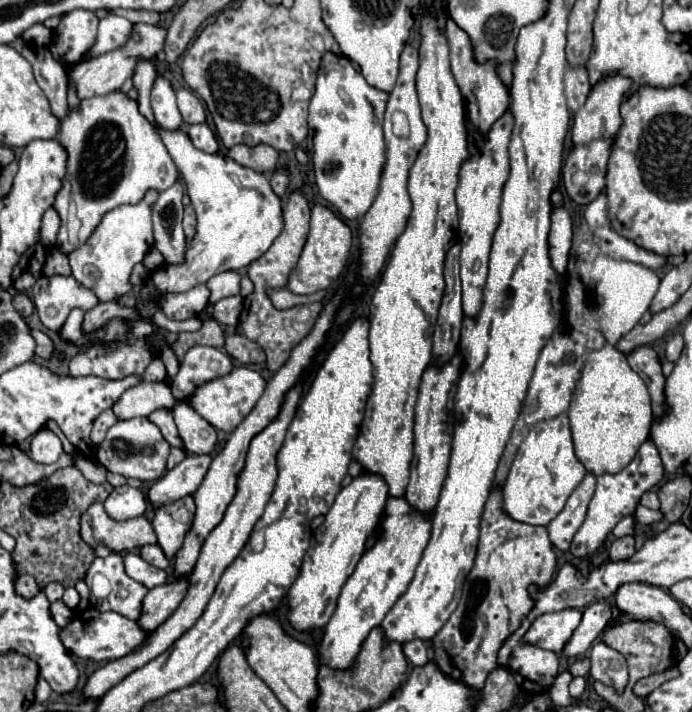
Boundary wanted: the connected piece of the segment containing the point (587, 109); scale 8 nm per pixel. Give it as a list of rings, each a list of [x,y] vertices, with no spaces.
[[[607,75],[603,79],[599,79],[593,87],[591,93],[587,97],[587,103],[575,113],[573,117],[573,127],[571,127],[571,135],[573,135],[573,143],[591,143],[595,139],[613,139],[615,133],[621,127],[621,115],[619,115],[619,107],[623,103],[625,91],[629,91],[631,87],[631,79],[623,77],[623,75]]]

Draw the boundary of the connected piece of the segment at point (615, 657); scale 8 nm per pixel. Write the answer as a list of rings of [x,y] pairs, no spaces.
[[[595,643],[591,647],[591,677],[597,681],[603,681],[605,685],[615,687],[619,693],[627,685],[627,663],[625,657],[611,649],[605,643]]]

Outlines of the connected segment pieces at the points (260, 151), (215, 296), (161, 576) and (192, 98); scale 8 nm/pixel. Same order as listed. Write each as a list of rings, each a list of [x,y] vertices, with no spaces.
[[[265,143],[255,145],[255,147],[235,145],[233,149],[229,149],[229,157],[237,161],[239,165],[251,167],[261,173],[273,173],[279,161],[279,153],[271,145],[265,145]]]
[[[225,271],[225,273],[219,273],[219,275],[213,275],[205,285],[207,289],[211,291],[209,295],[209,305],[205,309],[207,317],[213,313],[213,305],[223,299],[223,297],[229,297],[229,295],[237,295],[239,293],[239,273],[235,271]]]
[[[127,553],[127,555],[125,555],[125,571],[127,571],[127,575],[129,575],[131,579],[143,583],[147,589],[165,585],[167,579],[169,579],[167,571],[149,565],[147,561],[143,561],[143,559],[141,559],[139,555],[135,555],[135,553]]]
[[[179,89],[177,91],[177,103],[179,103],[179,111],[183,115],[185,125],[205,123],[205,109],[193,91]]]

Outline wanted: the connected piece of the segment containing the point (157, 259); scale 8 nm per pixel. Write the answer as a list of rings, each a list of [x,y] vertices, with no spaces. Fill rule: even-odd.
[[[151,249],[151,251],[145,255],[143,265],[145,265],[147,269],[151,269],[151,271],[157,271],[157,269],[161,269],[161,267],[165,265],[165,259],[163,259],[163,255],[161,255],[157,249]]]

